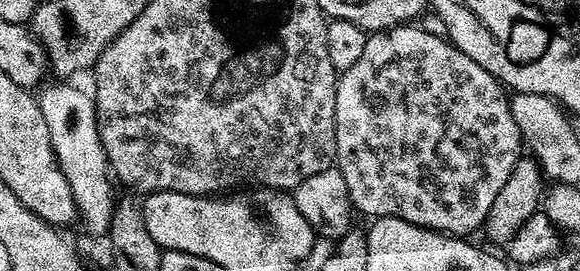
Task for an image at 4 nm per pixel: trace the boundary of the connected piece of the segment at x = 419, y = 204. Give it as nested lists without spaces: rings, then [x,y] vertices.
[[[400,25],[389,27],[386,31],[376,31],[368,34],[365,41],[365,50],[347,71],[338,76],[335,92],[337,93],[337,149],[335,150],[335,163],[341,177],[345,177],[345,185],[349,189],[352,208],[363,215],[371,215],[375,219],[397,217],[409,221],[418,227],[430,231],[441,231],[448,237],[467,237],[470,231],[475,231],[487,222],[487,214],[497,201],[497,193],[501,193],[501,185],[509,181],[509,173],[513,165],[521,157],[521,144],[523,137],[519,132],[516,121],[513,119],[509,104],[509,95],[502,83],[494,79],[473,57],[461,53],[461,49],[448,41],[442,34],[434,35],[419,25]]]

